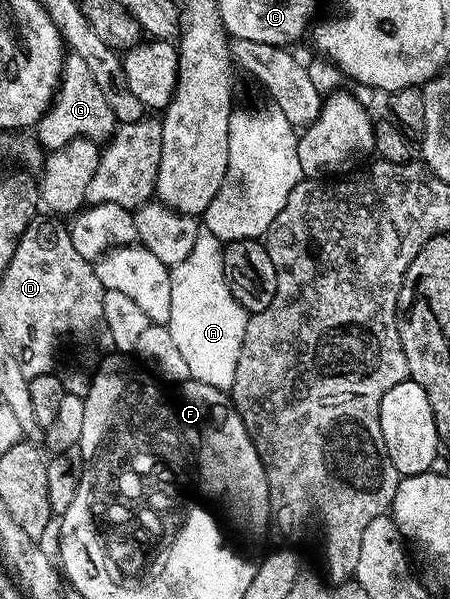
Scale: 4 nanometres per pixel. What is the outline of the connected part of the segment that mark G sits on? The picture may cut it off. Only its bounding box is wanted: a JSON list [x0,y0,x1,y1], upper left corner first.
[37,55,116,150]

